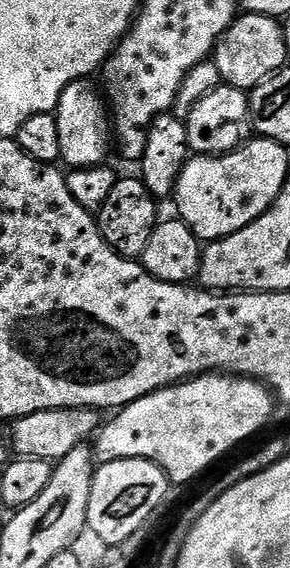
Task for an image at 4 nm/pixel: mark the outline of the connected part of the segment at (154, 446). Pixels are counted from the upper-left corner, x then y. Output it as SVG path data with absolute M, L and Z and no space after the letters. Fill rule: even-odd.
M226 373L197 375L171 387L149 393L128 407L116 410L111 420L100 426L93 439L93 458L96 464L112 463L122 459L148 459L165 472L175 483L191 483L206 467L211 467L222 455L227 455L238 443L251 439L271 419L273 395L264 384Z

